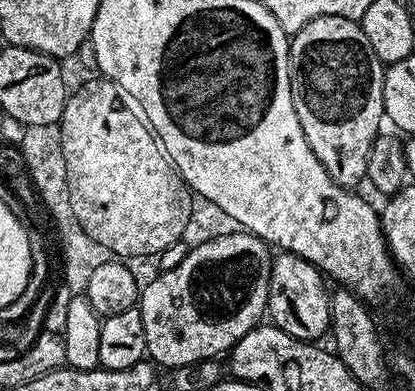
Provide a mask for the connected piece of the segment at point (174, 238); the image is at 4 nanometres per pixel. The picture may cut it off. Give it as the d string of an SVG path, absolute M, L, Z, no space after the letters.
M97 78L82 86L82 90L71 93L66 102L66 110L62 114L58 125L62 134L62 154L66 154L66 178L68 179L68 189L70 190L70 206L74 206L74 218L82 226L94 242L101 244L108 253L116 258L127 258L136 255L158 256L160 252L166 250L172 243L178 243L182 240L186 230L186 222L190 222L190 210L192 209L193 193L188 184L181 178L180 173L172 166L171 160L164 155L163 148L160 147L153 131L147 123L138 115L135 107L127 108L126 97L121 92L118 85L112 80Z

